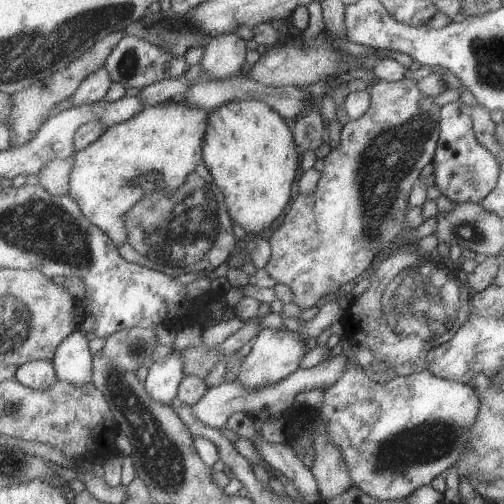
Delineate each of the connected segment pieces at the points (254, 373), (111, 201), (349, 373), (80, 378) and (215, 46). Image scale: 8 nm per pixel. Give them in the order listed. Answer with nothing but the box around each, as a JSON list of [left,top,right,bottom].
[[238,328,310,388],[70,100,235,279],[282,357,481,501],[54,332,94,386],[200,33,248,80]]

